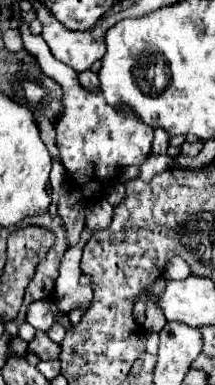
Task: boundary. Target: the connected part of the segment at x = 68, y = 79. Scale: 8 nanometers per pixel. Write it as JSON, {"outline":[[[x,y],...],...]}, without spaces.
{"outline":[[[23,22],[21,36],[25,50],[29,54],[35,54],[35,58],[41,62],[41,70],[63,88],[63,114],[57,120],[55,142],[59,148],[61,164],[71,184],[75,184],[81,190],[83,200],[89,202],[97,198],[101,194],[101,188],[109,186],[109,180],[115,180],[123,168],[145,162],[145,158],[149,156],[149,146],[153,142],[153,130],[149,130],[149,126],[141,126],[141,122],[133,122],[129,114],[117,114],[117,110],[113,110],[113,106],[109,106],[105,98],[101,98],[101,92],[85,92],[79,82],[75,82],[75,70],[63,62],[57,62],[43,36],[33,36],[29,32],[27,22]]]}

